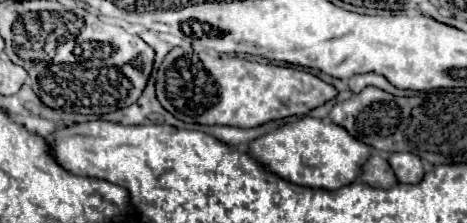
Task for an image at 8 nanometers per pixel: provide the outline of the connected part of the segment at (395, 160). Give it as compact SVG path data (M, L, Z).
M392 152L388 156L388 164L392 166L394 176L398 178L398 182L416 184L424 176L422 160L418 160L418 156L414 156L410 152Z

